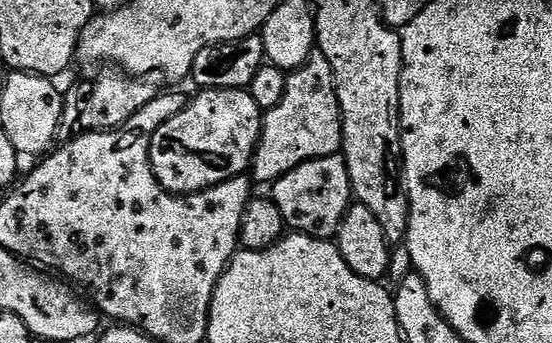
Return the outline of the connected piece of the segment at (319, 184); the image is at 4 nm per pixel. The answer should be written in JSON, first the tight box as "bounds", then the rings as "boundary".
{"bounds":[272,155,352,238],"boundary":[[[335,155],[306,161],[273,182],[272,189],[272,200],[276,207],[280,207],[280,215],[284,215],[291,230],[307,233],[310,237],[337,238],[340,223],[352,204],[350,176],[345,157]]]}

